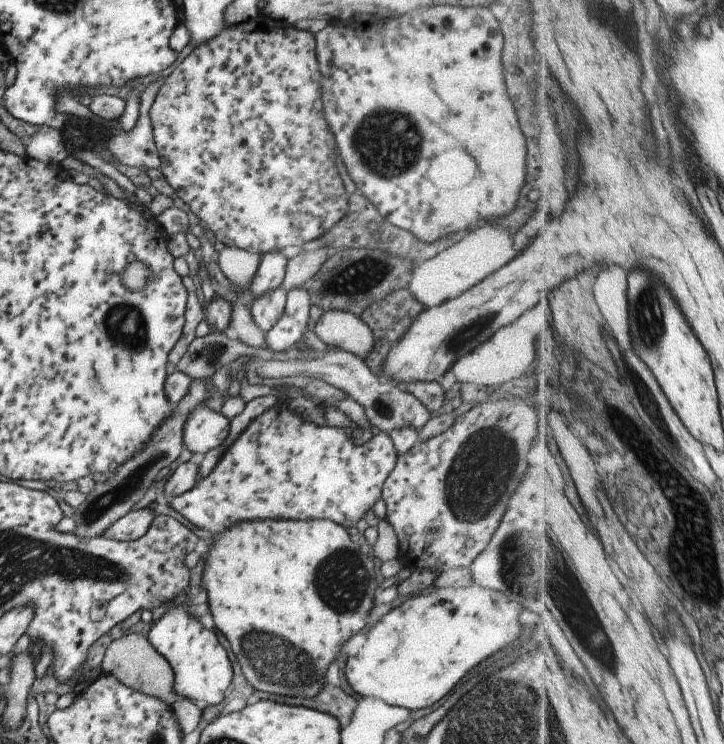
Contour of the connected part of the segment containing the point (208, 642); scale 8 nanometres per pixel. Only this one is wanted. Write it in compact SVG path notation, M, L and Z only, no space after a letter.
M182 598L168 608L165 616L156 621L148 633L152 648L168 661L174 673L174 692L182 698L188 698L199 706L220 704L229 694L233 679L233 670L228 652L218 641L212 630L202 628L200 618L194 620L190 614L190 605Z

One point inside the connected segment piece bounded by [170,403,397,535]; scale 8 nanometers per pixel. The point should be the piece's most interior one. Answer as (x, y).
(281, 466)

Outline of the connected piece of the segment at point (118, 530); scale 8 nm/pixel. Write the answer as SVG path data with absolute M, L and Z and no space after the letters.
M151 508L130 511L126 516L112 522L102 535L112 540L132 542L142 538L154 520L156 516Z

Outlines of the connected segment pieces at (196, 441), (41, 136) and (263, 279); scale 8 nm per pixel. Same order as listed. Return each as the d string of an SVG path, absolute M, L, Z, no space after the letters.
M200 404L184 422L183 445L190 452L207 454L222 445L230 432L230 418Z
M42 126L30 137L30 144L25 147L28 156L37 157L40 161L59 164L70 154L62 134L56 128Z
M280 250L268 252L262 256L260 266L252 280L252 286L250 286L253 300L260 298L266 292L276 290L283 284L288 261L288 258Z

